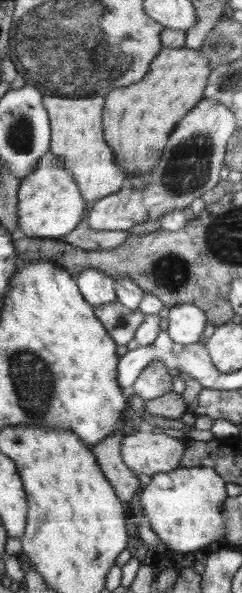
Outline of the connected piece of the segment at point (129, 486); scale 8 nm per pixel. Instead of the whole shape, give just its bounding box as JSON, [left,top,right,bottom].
[90,430,139,502]

